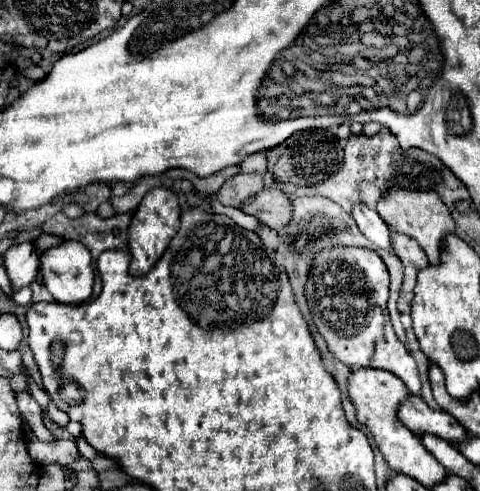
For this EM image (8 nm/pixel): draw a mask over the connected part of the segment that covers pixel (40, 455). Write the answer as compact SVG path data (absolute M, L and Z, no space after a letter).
M31 435L29 439L29 453L33 457L33 461L37 461L37 465L45 467L49 463L57 463L61 467L67 467L69 463L79 459L77 453L77 445L71 439L55 439L55 441L39 441L35 435Z

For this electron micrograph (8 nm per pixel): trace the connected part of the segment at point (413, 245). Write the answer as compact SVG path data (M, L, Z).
M401 233L391 235L391 251L403 261L405 267L405 277L403 277L403 287L401 287L401 295L399 295L399 311L401 313L411 313L411 301L413 301L413 287L415 287L415 279L419 269L423 269L429 261L425 251L421 249L421 245Z

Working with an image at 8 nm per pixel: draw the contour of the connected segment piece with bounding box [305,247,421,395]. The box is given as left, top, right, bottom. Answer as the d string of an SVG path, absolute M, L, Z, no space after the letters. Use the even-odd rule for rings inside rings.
M331 247L317 253L311 261L305 297L317 331L339 361L353 369L389 369L413 395L421 393L417 363L407 347L397 339L393 325L387 321L385 329L379 331L379 315L389 315L389 271L373 249Z

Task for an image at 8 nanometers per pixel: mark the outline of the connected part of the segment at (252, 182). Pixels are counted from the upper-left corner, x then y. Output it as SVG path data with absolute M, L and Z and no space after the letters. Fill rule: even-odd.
M239 173L235 177L231 177L217 193L217 199L223 205L231 205L231 207L239 207L247 197L251 197L253 193L259 193L265 187L263 183L263 175L261 173Z

